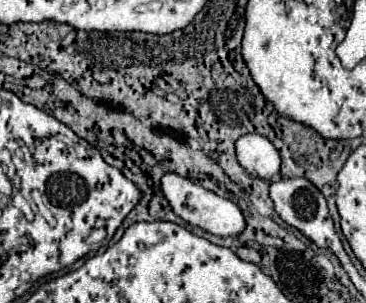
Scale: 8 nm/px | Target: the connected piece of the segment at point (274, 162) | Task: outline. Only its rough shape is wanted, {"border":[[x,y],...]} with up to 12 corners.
{"border":[[262,135],[236,141],[238,163],[252,179],[274,181],[280,153]]}

